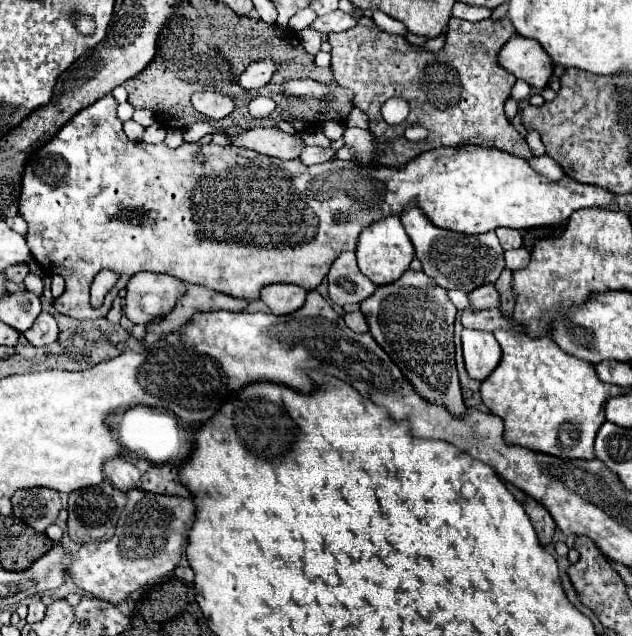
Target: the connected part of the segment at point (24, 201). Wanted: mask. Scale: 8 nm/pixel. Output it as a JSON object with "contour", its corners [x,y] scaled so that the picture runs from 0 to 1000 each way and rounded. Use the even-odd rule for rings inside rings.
{"contour":[[[176,148],[163,151],[160,157],[153,157],[150,164],[131,170],[128,176],[119,179],[119,186],[112,186],[74,226],[68,226],[55,242],[49,242],[49,252],[43,252],[43,267],[36,267],[36,283],[33,283],[33,308],[30,308],[30,340],[36,340],[36,346],[46,355],[46,368],[43,368],[43,384],[49,390],[49,399],[55,403],[55,409],[65,415],[65,421],[78,431],[97,431],[103,437],[103,459],[87,469],[84,484],[93,494],[122,500],[122,503],[134,503],[134,500],[163,500],[172,484],[176,475],[182,472],[185,459],[191,453],[201,450],[204,437],[214,434],[217,428],[245,428],[245,431],[264,431],[264,434],[277,434],[280,440],[299,443],[299,447],[318,447],[328,453],[337,453],[343,459],[353,462],[366,462],[372,469],[410,469],[410,453],[432,447],[432,443],[454,443],[454,447],[470,447],[479,450],[483,456],[498,456],[508,440],[517,434],[527,409],[546,396],[546,393],[562,393],[565,390],[565,374],[571,368],[574,358],[581,358],[584,352],[603,346],[603,340],[619,340],[619,336],[634,336],[638,330],[644,330],[644,324],[663,324],[669,330],[669,336],[695,358],[707,358],[717,365],[733,365],[733,368],[764,368],[764,365],[777,365],[790,355],[802,355],[802,358],[843,358],[843,355],[869,355],[869,352],[888,352],[894,349],[910,330],[916,327],[938,327],[938,324],[964,324],[970,321],[973,305],[954,299],[954,296],[941,296],[941,292],[922,292],[913,283],[903,283],[900,277],[891,277],[884,286],[872,286],[869,280],[856,277],[853,270],[847,270],[834,252],[812,245],[805,239],[796,236],[771,236],[761,230],[726,230],[726,233],[691,233],[691,236],[676,236],[669,242],[663,242],[657,252],[650,252],[650,258],[641,258],[638,264],[619,264],[619,261],[571,261],[565,255],[543,255],[543,252],[524,252],[524,255],[511,255],[511,258],[498,258],[498,261],[483,261],[473,248],[470,252],[438,252],[429,245],[416,245],[407,242],[400,236],[391,233],[378,233],[378,230],[343,230],[343,226],[296,226],[290,223],[283,233],[264,233],[261,226],[233,226],[233,223],[207,223],[195,201],[191,201],[191,189],[185,186],[185,170],[188,164],[182,160],[182,154]],[[309,239],[321,239],[324,242],[324,255],[321,258],[309,258],[302,252],[302,245]],[[163,421],[172,421],[179,428],[188,431],[188,440],[182,447],[182,453],[166,465],[166,475],[160,484],[144,484],[141,481],[141,450],[150,437],[150,431]]]}

